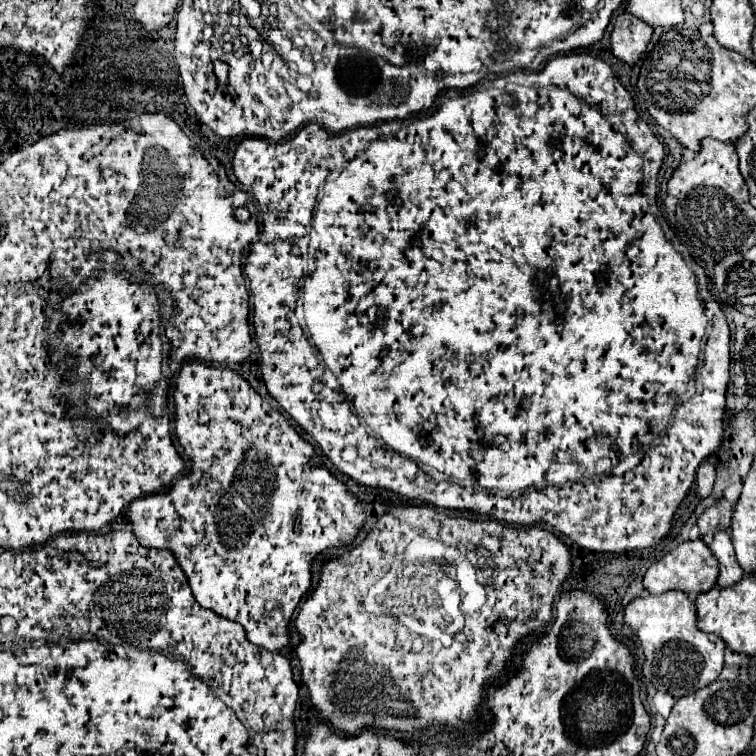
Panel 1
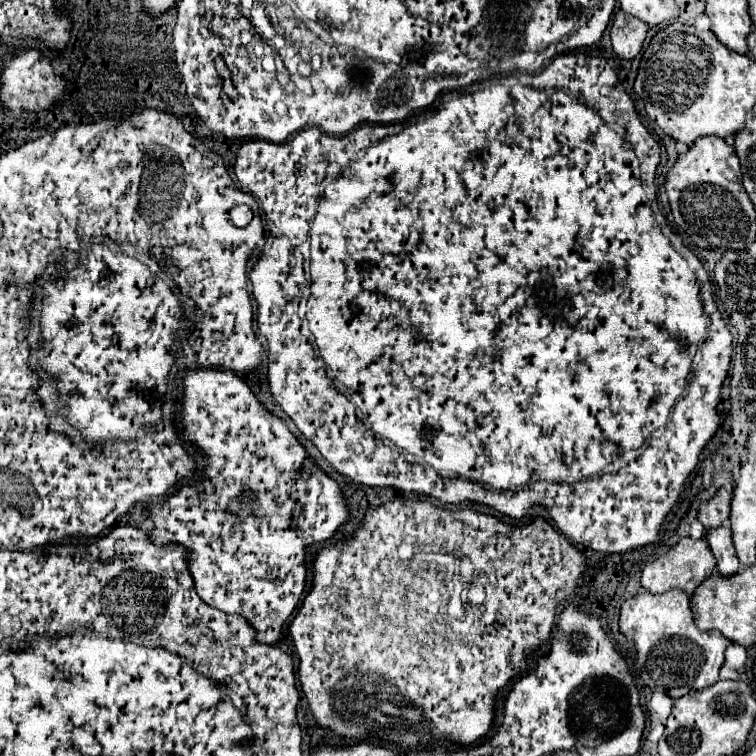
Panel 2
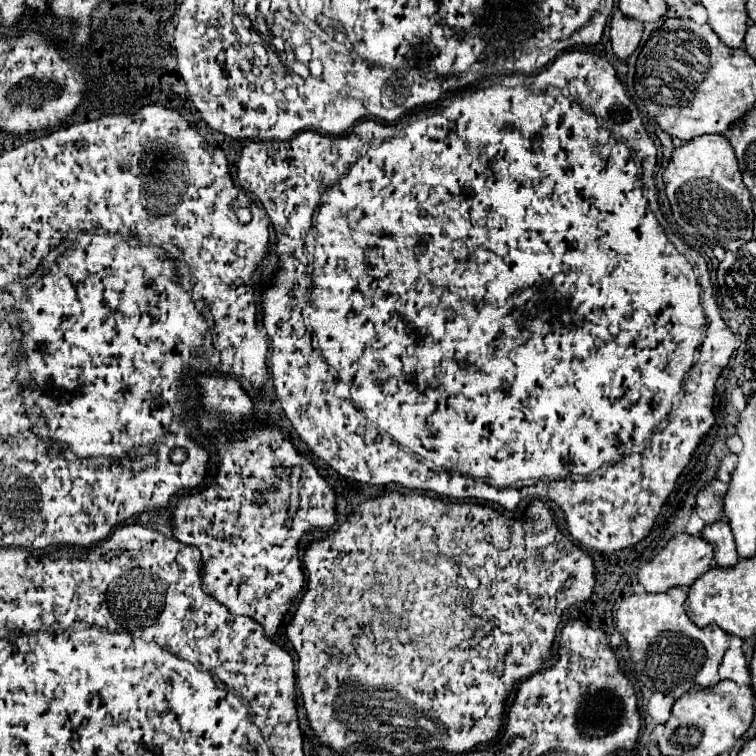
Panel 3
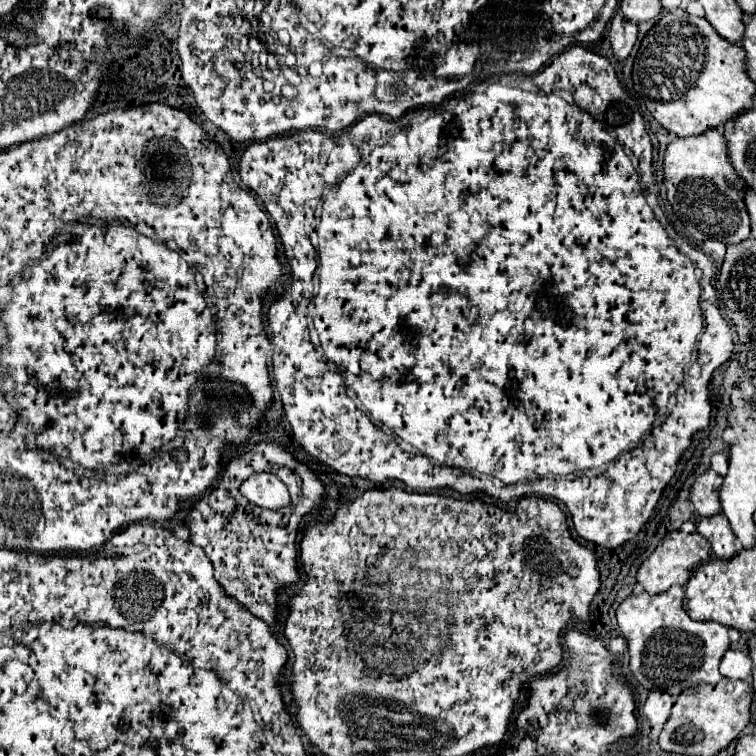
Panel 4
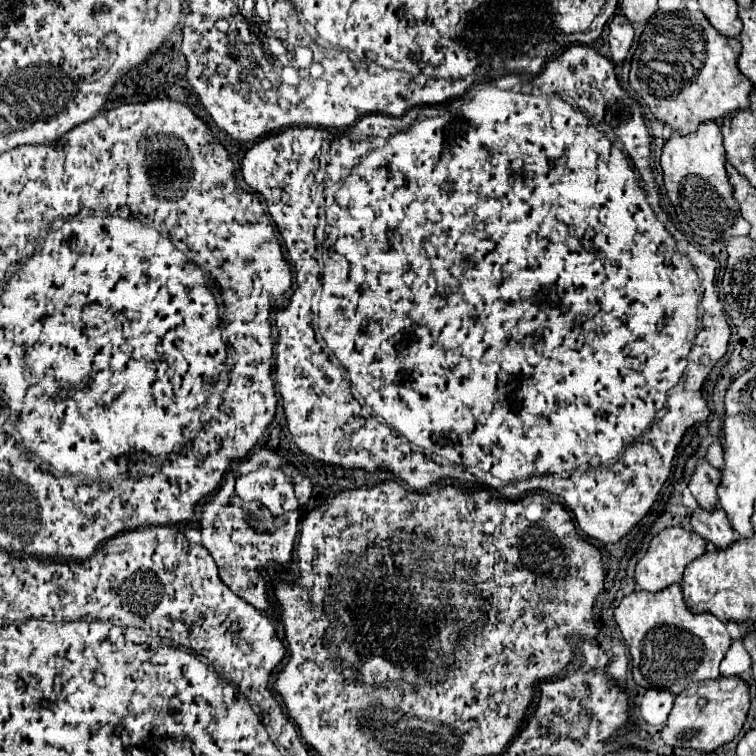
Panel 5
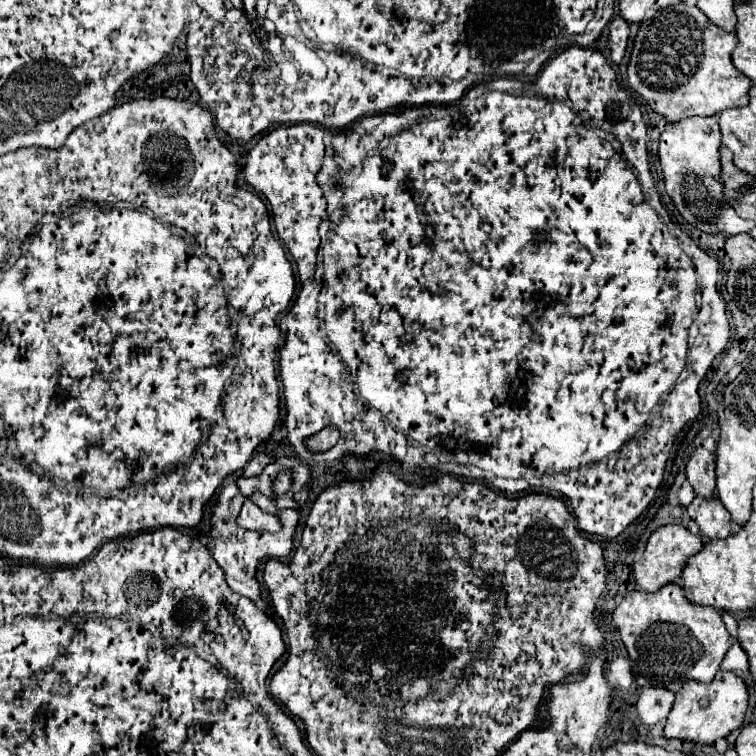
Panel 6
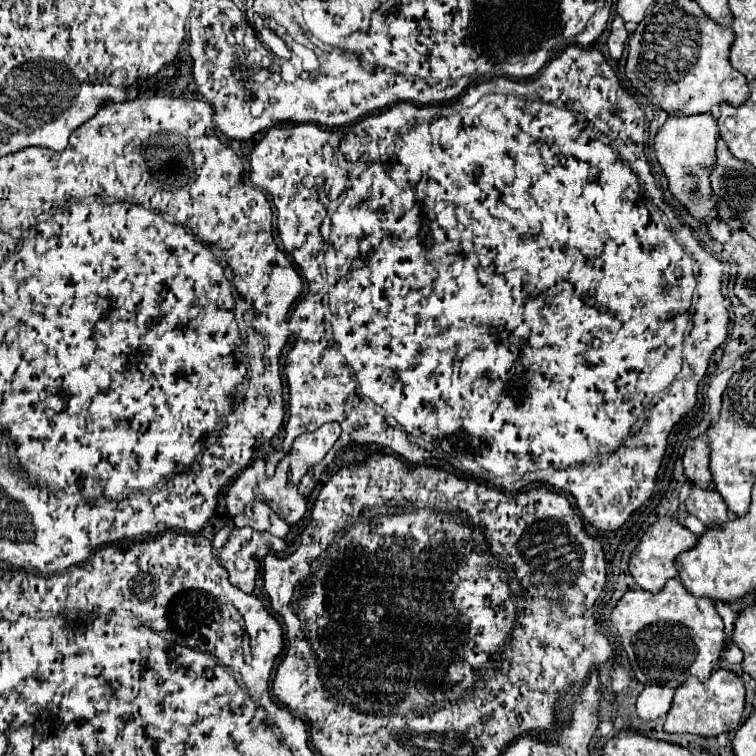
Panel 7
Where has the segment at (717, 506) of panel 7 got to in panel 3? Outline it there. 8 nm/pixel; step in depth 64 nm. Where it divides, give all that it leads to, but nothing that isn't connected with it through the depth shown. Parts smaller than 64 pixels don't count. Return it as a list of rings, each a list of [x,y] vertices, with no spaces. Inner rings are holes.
[[[718,520],[714,524],[706,524],[702,530],[702,538],[714,546],[714,560],[718,566],[728,568],[738,562],[740,556],[738,556],[734,536],[732,536],[728,522]]]

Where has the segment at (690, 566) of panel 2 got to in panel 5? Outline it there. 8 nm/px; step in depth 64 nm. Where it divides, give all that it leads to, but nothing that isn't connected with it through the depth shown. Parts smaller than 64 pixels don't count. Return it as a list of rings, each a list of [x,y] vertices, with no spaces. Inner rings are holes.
[[[670,526],[664,528],[658,536],[652,538],[648,552],[644,554],[644,558],[636,564],[636,584],[646,590],[646,592],[658,592],[668,588],[670,584],[682,582],[682,572],[684,568],[700,554],[706,552],[706,540],[702,536],[698,536],[692,530],[684,530],[682,526]]]

